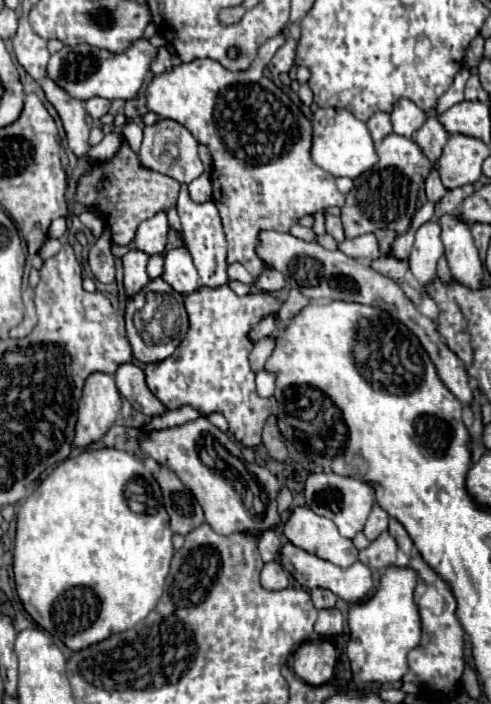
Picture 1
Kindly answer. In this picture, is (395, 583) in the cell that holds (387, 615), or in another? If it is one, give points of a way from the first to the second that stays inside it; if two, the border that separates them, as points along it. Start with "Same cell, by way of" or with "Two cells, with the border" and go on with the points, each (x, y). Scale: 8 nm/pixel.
Same cell, by way of (394, 599)

